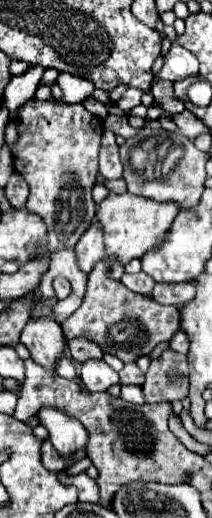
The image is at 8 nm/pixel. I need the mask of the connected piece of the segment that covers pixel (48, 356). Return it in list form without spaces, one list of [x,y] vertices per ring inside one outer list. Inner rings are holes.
[[[31,317],[21,331],[21,343],[31,351],[31,359],[55,371],[55,363],[65,347],[65,337],[61,325],[49,317]]]

